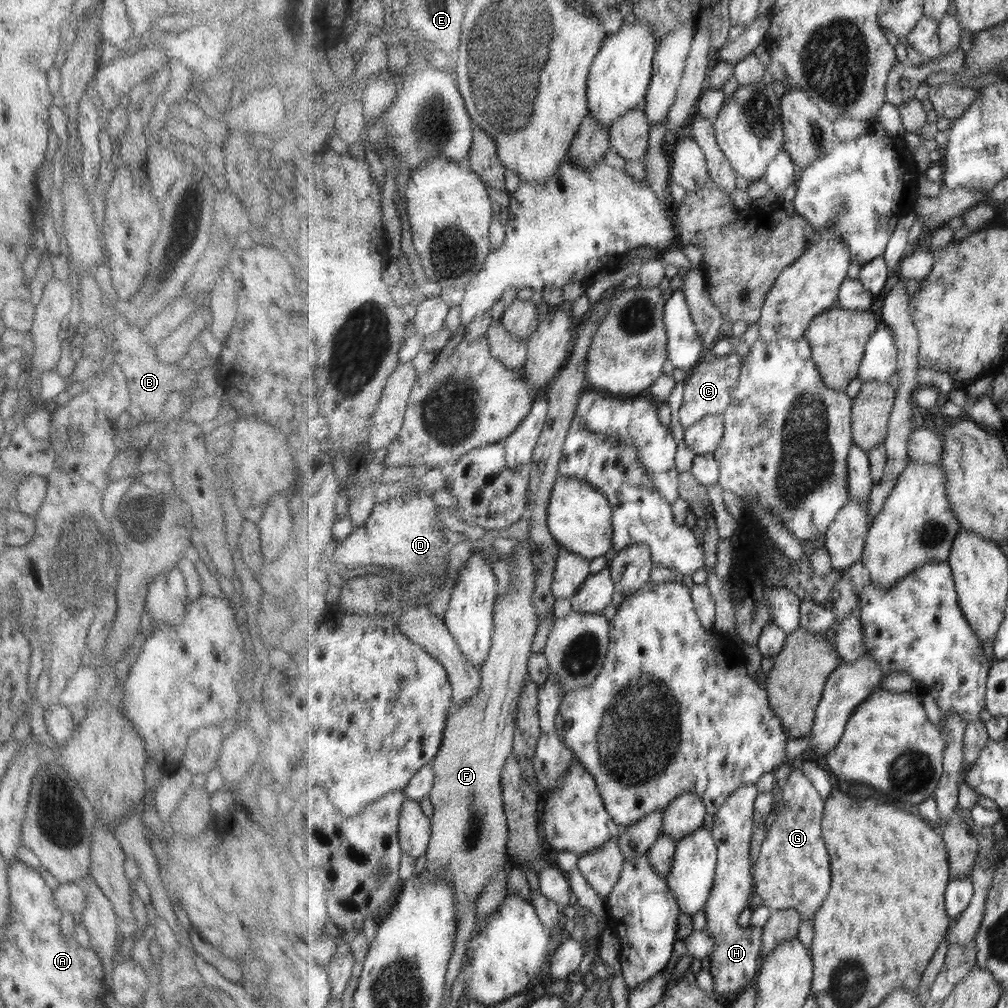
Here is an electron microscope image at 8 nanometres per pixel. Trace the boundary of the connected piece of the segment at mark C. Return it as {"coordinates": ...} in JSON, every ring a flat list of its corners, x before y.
{"coordinates":[[732,350,727,355,718,356,709,351,693,370,695,374,688,376,682,389,682,401,678,408,678,420,685,431,691,425,707,415,722,415,733,402,737,390,744,357]]}

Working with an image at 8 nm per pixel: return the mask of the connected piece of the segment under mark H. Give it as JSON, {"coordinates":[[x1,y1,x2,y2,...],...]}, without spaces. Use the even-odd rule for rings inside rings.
{"coordinates":[[756,784,743,785,725,802,713,818,712,833,716,839,718,861,715,886,708,904,705,905,705,929,715,941,715,949,706,961,715,981,715,995,725,1000,727,994,740,995,758,976,761,967,763,940,761,931,739,924,739,916,747,910,756,895,756,886,751,877,751,838,753,838,753,814,755,800,760,790]]}

